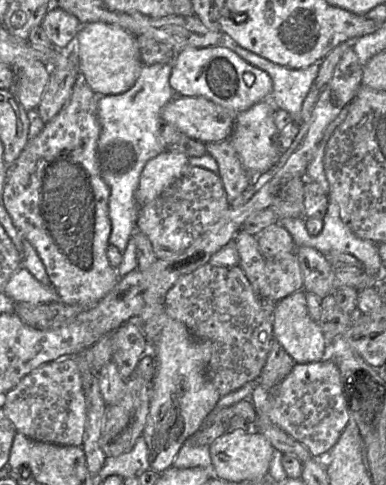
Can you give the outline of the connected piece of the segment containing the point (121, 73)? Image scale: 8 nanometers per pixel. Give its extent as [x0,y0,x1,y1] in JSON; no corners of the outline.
[76,22,143,97]

